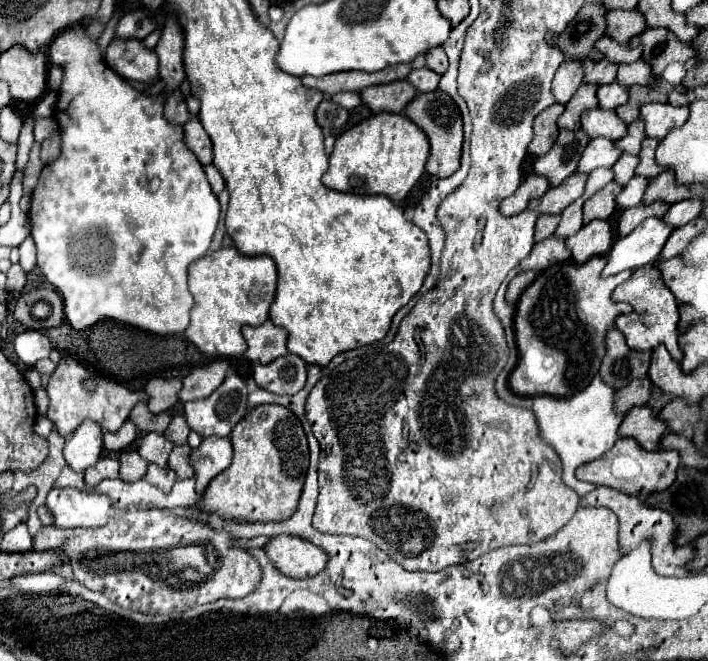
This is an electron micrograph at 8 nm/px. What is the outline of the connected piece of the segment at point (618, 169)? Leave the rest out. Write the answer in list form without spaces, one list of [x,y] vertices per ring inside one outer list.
[[[623,154],[617,164],[613,166],[613,172],[615,172],[615,182],[625,186],[633,176],[635,176],[635,166],[639,164],[639,156],[633,156],[633,154]]]

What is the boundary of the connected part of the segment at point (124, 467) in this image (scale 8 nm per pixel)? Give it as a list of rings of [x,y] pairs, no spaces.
[[[125,450],[121,452],[121,474],[119,478],[125,482],[133,482],[133,480],[141,480],[145,476],[145,470],[149,466],[149,462],[145,462],[135,450]]]

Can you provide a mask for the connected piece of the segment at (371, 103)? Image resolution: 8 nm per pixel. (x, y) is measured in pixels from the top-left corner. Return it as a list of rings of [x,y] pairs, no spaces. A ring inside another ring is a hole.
[[[397,80],[393,84],[369,86],[361,90],[361,96],[373,112],[403,112],[417,96],[417,90],[407,80]]]

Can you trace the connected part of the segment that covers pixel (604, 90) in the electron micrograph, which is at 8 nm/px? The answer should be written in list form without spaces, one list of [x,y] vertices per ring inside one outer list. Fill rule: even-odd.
[[[619,82],[603,84],[603,86],[599,86],[599,90],[597,90],[597,98],[599,98],[599,106],[601,106],[601,108],[611,110],[611,108],[617,108],[617,106],[621,106],[621,104],[627,102],[627,98],[629,98],[629,88],[623,86],[623,84],[619,84]]]

